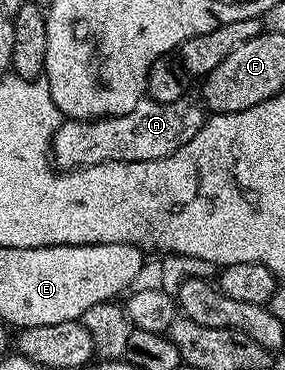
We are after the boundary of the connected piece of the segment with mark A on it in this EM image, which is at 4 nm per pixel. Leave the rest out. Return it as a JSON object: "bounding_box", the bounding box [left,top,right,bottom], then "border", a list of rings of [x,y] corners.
{"bounding_box":[50,95,206,171],"border":[[[185,95],[174,103],[158,103],[151,99],[139,101],[126,115],[117,117],[99,117],[96,121],[74,121],[71,119],[61,120],[58,131],[52,136],[50,157],[55,168],[60,171],[85,169],[91,165],[101,165],[111,161],[155,161],[178,151],[182,143],[190,143],[194,135],[206,120],[206,110],[199,100],[191,101],[191,96]]]}

